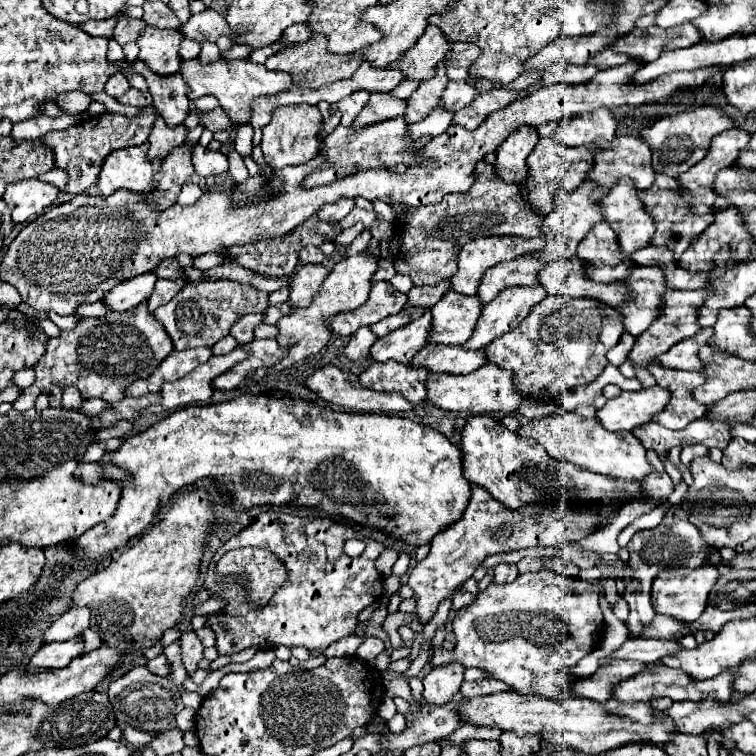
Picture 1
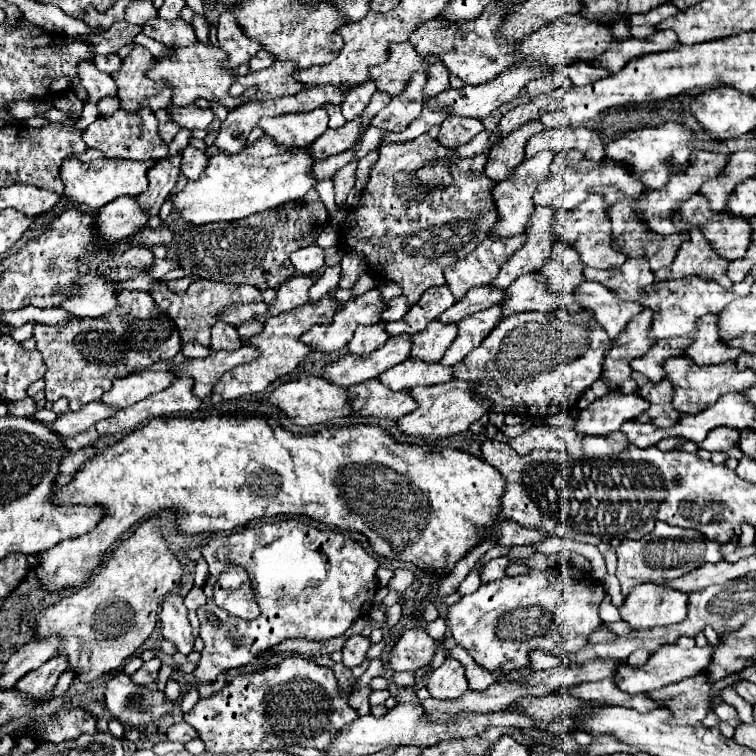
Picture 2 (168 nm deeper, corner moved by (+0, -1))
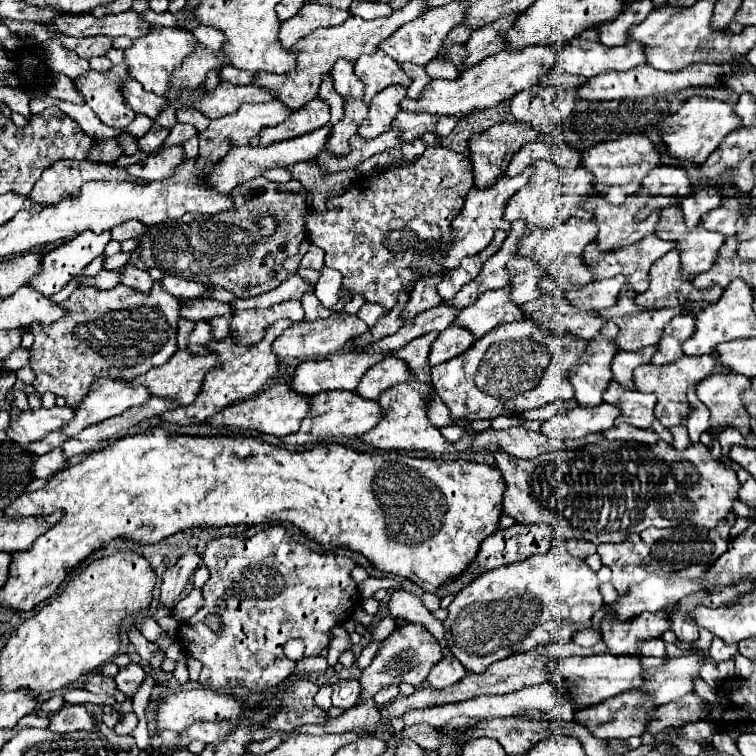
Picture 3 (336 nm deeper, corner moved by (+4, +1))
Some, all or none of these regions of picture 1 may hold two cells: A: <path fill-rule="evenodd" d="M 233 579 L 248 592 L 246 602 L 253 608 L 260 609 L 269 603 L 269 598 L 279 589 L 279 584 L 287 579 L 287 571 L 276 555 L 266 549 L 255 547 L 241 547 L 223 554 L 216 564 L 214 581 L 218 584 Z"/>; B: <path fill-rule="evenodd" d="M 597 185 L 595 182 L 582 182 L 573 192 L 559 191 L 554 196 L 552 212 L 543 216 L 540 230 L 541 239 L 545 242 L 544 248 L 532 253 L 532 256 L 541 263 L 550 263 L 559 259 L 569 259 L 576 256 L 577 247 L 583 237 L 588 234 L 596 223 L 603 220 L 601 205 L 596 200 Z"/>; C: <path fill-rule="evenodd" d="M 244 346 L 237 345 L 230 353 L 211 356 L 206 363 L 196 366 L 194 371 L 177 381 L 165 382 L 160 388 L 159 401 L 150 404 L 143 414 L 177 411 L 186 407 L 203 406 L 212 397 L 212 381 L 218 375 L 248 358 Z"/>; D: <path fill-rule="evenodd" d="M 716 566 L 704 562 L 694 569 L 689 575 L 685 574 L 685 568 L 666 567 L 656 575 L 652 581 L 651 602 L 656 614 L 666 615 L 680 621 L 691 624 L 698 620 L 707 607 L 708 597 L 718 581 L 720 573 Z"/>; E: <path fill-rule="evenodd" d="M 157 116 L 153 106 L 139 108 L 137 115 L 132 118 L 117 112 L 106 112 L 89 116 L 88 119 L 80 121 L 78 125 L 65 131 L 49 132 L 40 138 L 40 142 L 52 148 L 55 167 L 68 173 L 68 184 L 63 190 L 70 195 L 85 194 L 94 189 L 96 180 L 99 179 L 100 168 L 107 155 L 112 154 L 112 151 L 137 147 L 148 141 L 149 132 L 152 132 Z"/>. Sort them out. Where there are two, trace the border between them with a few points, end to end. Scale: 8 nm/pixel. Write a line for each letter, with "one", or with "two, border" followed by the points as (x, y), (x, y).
A: one
B: one
C: one
D: one
E: one

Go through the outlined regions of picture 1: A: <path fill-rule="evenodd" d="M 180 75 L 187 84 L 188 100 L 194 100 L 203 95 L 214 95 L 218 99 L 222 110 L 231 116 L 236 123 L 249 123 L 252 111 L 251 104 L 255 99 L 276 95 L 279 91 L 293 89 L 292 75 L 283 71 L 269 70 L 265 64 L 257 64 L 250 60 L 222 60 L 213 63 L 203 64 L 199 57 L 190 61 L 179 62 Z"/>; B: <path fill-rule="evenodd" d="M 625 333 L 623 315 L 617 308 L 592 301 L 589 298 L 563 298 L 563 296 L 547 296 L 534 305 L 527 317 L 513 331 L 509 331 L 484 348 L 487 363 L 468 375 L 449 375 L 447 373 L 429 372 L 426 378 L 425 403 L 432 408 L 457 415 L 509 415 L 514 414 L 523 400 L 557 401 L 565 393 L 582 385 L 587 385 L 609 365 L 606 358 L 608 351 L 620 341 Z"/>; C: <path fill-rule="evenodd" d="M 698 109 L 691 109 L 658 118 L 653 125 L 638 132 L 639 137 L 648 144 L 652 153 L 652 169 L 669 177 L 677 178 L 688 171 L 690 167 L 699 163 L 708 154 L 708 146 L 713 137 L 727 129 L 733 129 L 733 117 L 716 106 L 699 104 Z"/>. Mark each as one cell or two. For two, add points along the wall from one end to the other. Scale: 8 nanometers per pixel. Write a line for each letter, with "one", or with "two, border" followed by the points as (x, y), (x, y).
A: one
B: two, border (487, 362), (494, 362), (514, 374), (515, 386), (522, 394), (523, 399)
C: one

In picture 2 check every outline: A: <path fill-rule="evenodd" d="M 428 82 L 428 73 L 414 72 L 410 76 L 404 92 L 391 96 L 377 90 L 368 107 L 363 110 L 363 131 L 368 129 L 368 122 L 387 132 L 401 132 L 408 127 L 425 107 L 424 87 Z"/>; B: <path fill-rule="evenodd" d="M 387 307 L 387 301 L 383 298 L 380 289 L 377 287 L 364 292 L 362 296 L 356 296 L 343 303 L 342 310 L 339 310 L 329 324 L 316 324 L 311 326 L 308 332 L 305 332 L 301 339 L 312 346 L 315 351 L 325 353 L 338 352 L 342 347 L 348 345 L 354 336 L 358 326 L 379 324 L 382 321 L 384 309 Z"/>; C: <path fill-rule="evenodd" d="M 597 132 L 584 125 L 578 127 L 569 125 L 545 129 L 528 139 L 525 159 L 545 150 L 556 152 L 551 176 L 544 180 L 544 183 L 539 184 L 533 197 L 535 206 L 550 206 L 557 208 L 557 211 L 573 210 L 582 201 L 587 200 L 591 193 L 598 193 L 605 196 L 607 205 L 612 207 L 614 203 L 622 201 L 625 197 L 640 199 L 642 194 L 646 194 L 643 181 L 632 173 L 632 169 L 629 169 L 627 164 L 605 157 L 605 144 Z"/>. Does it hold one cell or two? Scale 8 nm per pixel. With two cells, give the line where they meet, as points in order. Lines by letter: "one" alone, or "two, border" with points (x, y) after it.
A: two, border (393, 97), (381, 110), (369, 121)
B: one
C: two, border (556, 153), (573, 149), (594, 160), (602, 159), (604, 156)

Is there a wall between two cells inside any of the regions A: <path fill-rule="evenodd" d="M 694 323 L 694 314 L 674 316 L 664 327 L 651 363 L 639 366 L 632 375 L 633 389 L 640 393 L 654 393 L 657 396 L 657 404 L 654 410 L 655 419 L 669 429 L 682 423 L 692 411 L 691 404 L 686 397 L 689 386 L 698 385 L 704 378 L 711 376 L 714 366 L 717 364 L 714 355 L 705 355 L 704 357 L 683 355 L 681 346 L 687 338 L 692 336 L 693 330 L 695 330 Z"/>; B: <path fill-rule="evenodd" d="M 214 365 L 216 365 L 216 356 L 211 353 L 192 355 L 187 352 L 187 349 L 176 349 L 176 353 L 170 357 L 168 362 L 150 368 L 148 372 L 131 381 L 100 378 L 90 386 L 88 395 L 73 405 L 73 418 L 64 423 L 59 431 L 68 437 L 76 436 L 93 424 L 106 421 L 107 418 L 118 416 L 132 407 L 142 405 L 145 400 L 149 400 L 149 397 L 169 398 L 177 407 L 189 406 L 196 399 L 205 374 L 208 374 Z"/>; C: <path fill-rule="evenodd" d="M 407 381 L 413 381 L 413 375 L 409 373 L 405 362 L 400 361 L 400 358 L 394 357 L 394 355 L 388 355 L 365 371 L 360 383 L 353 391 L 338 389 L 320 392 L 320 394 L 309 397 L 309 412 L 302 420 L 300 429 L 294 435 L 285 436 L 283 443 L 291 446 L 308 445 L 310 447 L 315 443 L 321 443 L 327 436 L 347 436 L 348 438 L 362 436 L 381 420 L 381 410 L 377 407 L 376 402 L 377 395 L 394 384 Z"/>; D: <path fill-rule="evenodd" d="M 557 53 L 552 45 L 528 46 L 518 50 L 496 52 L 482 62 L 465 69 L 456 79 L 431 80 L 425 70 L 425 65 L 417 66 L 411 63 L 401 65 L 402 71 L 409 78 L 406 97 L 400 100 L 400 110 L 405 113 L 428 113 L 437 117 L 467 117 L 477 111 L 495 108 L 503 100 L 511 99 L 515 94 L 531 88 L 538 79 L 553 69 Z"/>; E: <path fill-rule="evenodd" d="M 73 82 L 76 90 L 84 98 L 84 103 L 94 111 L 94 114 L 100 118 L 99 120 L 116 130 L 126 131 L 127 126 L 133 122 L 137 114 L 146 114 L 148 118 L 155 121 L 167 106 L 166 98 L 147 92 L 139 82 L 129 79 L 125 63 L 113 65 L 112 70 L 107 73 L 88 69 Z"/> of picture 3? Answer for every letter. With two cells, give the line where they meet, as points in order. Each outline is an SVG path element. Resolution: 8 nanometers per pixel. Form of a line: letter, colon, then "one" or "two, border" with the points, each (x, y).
A: two, border (682, 354), (678, 359), (662, 365), (650, 363)
B: two, border (131, 381), (134, 386), (143, 385), (149, 396)
C: two, border (353, 391), (362, 397), (375, 401)
D: two, border (431, 80), (416, 97), (404, 97)
E: two, border (128, 79), (126, 78), (122, 82), (120, 95), (123, 98), (123, 102), (136, 114)

